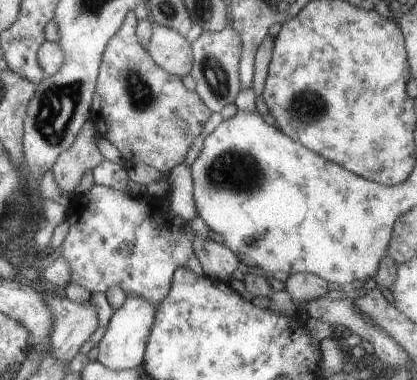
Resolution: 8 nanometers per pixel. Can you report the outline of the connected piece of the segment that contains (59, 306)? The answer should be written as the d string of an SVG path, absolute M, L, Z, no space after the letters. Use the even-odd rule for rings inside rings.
M58 295L42 296L44 303L48 304L53 317L51 332L49 333L49 353L62 364L70 364L70 361L79 353L83 343L90 339L90 335L96 331L98 315L93 302L73 302L67 297Z

